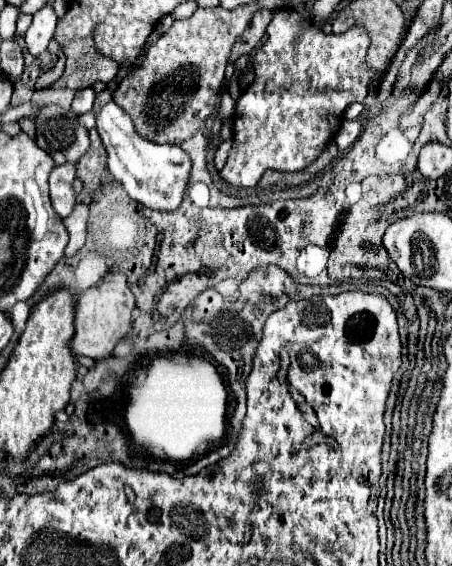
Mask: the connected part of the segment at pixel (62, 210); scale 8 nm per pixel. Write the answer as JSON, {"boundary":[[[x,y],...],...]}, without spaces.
{"boundary":[[[64,163],[56,165],[50,173],[50,197],[56,213],[64,219],[72,213],[76,205],[76,165],[74,163]]]}

